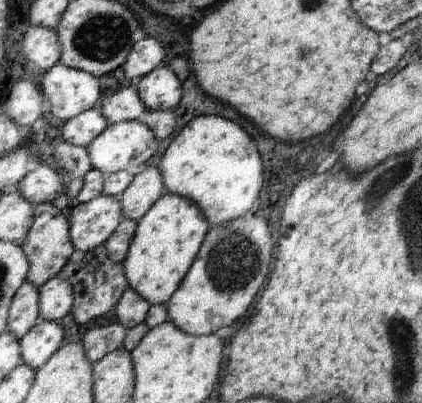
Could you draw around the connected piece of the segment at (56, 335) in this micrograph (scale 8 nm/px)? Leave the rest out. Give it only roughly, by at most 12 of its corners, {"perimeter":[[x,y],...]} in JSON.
{"perimeter":[[38,321],[18,340],[23,364],[37,370],[57,352],[59,323]]}

